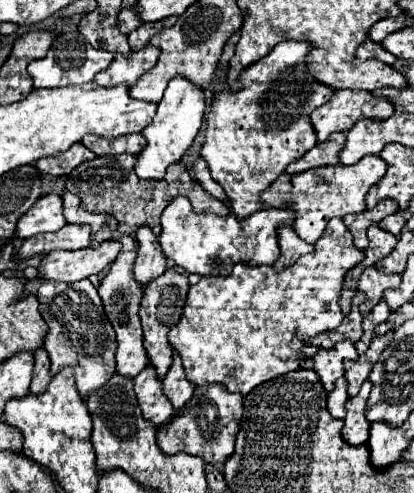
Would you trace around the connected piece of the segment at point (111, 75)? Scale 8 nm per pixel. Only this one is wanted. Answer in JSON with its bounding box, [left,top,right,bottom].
[95,43,161,87]

